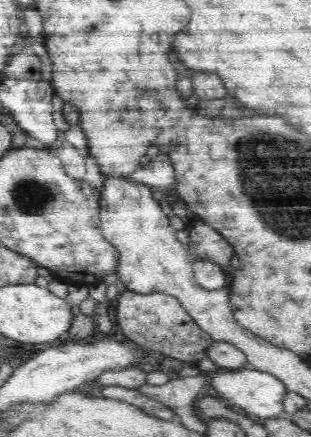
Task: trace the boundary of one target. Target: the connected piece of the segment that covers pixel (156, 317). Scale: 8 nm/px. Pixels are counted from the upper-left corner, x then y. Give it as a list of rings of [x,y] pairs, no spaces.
[[[126,290],[118,293],[113,303],[116,309],[117,325],[124,336],[136,344],[144,344],[154,352],[169,355],[181,364],[195,365],[204,360],[213,340],[192,320],[180,302],[162,292],[138,293]]]

